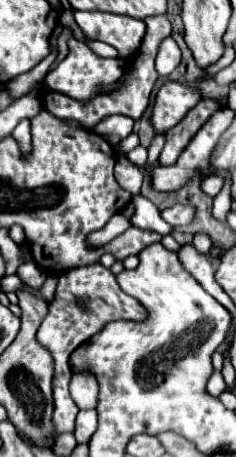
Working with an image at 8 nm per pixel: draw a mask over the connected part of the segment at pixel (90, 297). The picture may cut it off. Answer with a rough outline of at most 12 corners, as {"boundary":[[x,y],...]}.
{"boundary":[[105,266],[59,276],[37,340],[55,362],[53,438],[73,432],[71,352],[145,310]]}

